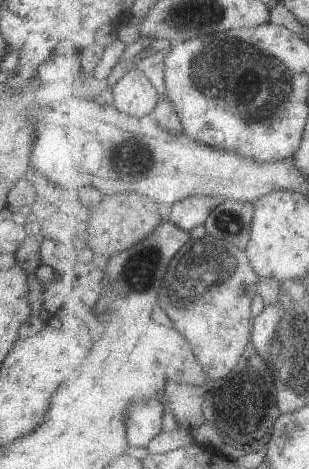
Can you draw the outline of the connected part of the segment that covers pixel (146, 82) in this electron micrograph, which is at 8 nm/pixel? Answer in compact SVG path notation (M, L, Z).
M131 69L113 88L113 93L114 105L140 119L154 115L162 96L152 79L138 69Z

